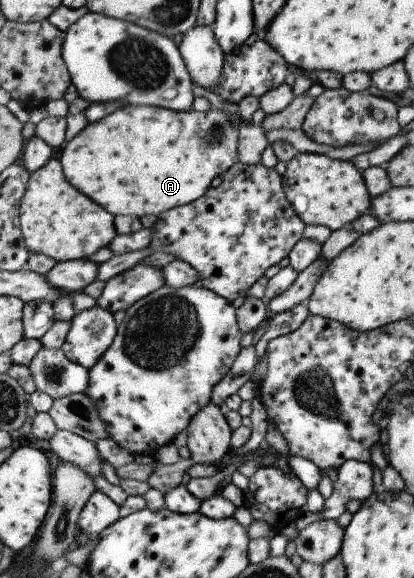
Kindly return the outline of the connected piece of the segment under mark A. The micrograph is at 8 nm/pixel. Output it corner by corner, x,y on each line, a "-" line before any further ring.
125,105
117,109
114,113
103,118
103,120
89,123
85,130
82,130
73,140
68,141
60,156
61,162
64,165
66,176
81,192
87,196
92,197
94,201
102,204
110,213
116,217
119,215
131,215
137,218
143,216
151,216
154,214
157,218
164,214
164,212
172,211
174,208
182,207
202,196
209,190
213,180
219,176
222,178
224,174
235,164
237,164
237,148
239,148
239,128
231,124
231,118
225,114
225,111
220,109
210,109
204,112
197,112
191,109
189,112
177,112
173,109
166,109
163,107
156,107
151,105

